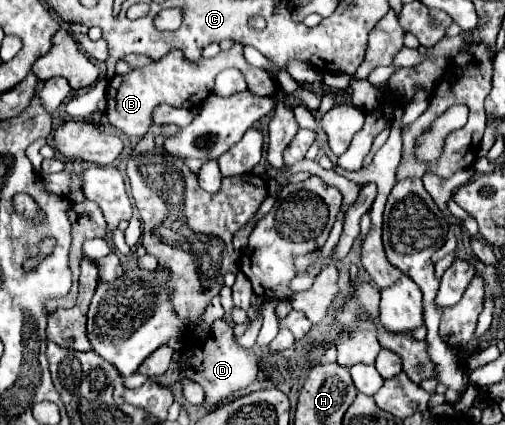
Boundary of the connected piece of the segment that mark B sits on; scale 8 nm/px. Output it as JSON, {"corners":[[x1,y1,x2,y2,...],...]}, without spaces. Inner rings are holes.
{"corners":[[234,44,228,52,220,52,218,56,210,58,210,60,198,60,198,62,190,62,182,56,182,52,178,50,170,50,162,60,136,68,130,74,124,76,114,76,108,84,108,118,114,118,114,126,118,130,122,130,128,136,144,136,148,132,150,126,150,116,154,112,156,106,160,104,168,104,174,108,194,108,200,106,212,92,214,92,214,78,218,72,226,70,226,68,238,68,248,84,248,90,256,96,274,96,278,90,278,84,274,80,274,76,266,70,254,68,246,62,244,54,242,54,242,44]]}

